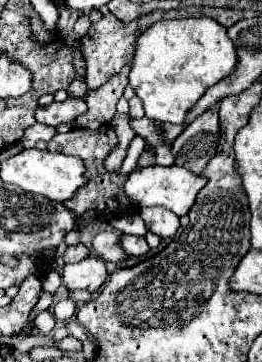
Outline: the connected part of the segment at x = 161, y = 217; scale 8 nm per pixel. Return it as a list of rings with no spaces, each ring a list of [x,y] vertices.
[[[144,207],[140,209],[140,217],[144,219],[148,231],[160,239],[172,239],[180,229],[180,219],[164,207]]]

